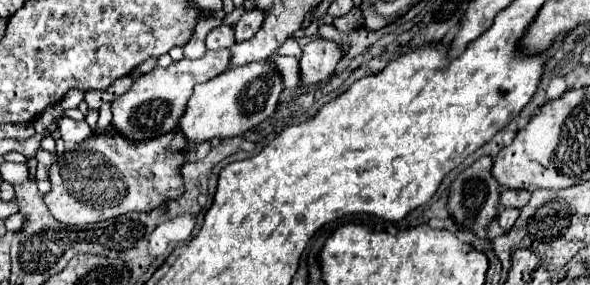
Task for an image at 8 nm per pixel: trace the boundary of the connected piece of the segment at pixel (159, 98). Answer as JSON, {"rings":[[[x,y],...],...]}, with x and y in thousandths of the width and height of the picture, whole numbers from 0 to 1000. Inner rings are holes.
{"rings":[[[390,172],[349,179],[342,207],[308,207],[302,221],[285,228],[281,242],[258,242],[241,263],[214,333],[203,333],[190,354],[190,446],[217,488],[241,495],[268,481],[271,467],[288,467],[302,446],[308,396],[315,389],[322,326],[332,291],[356,284],[359,270],[380,256],[390,235]]]}

